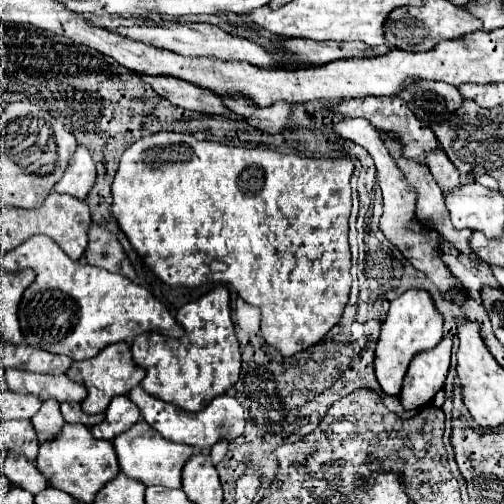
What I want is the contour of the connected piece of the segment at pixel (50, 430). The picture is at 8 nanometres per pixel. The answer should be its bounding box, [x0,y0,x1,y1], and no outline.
[31,400,65,442]

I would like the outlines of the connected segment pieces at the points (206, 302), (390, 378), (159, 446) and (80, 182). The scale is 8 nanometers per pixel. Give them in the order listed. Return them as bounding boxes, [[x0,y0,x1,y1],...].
[[131,286,241,412],[375,290,443,396],[113,420,193,488],[55,150,95,200]]

